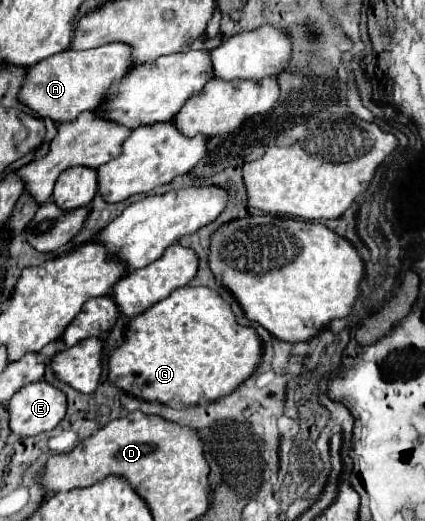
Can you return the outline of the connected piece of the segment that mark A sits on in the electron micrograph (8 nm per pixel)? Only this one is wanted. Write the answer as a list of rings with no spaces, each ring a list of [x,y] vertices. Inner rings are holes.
[[[106,43],[102,47],[86,51],[66,49],[30,67],[18,97],[40,117],[50,117],[56,123],[66,123],[74,121],[76,115],[80,115],[82,111],[98,109],[110,87],[124,79],[126,73],[132,69],[134,69],[132,47],[124,43]]]

